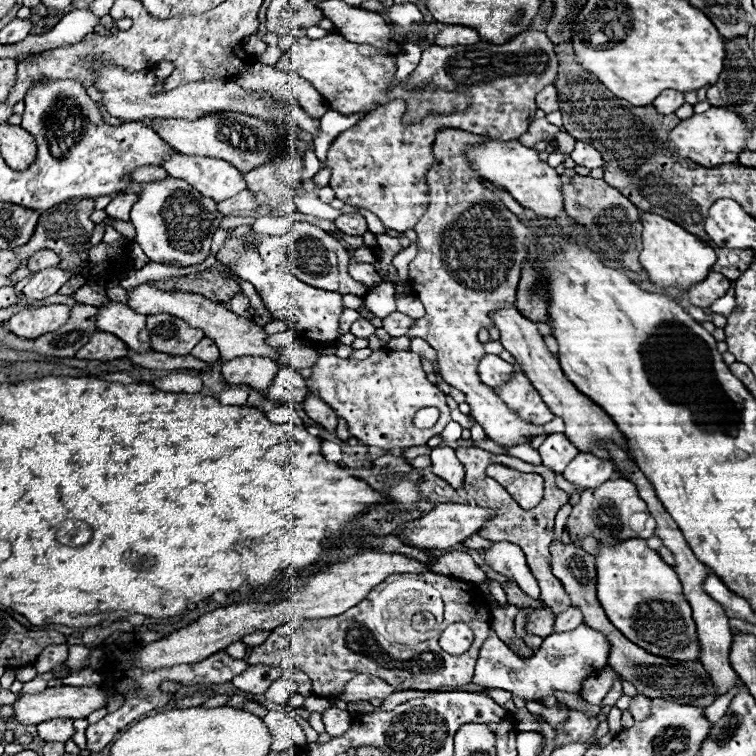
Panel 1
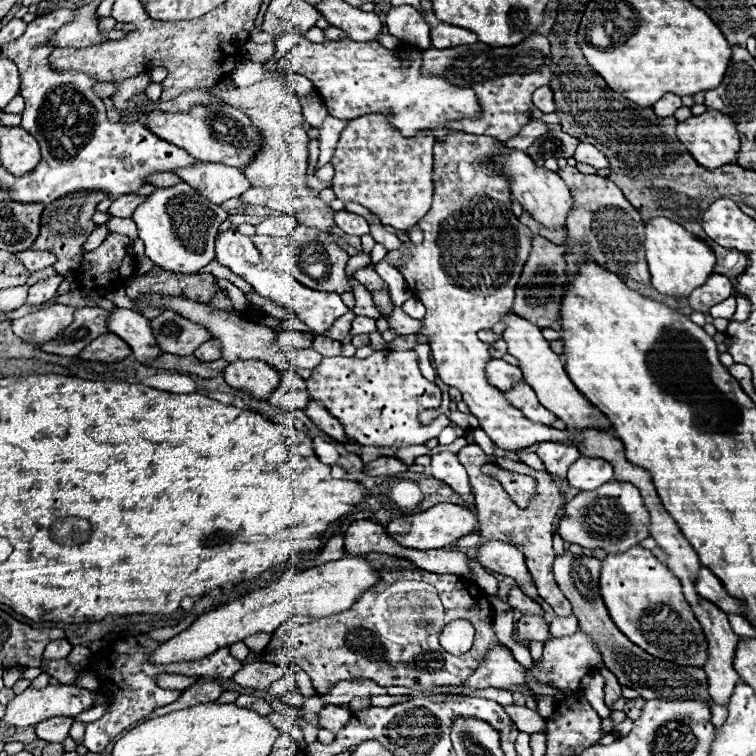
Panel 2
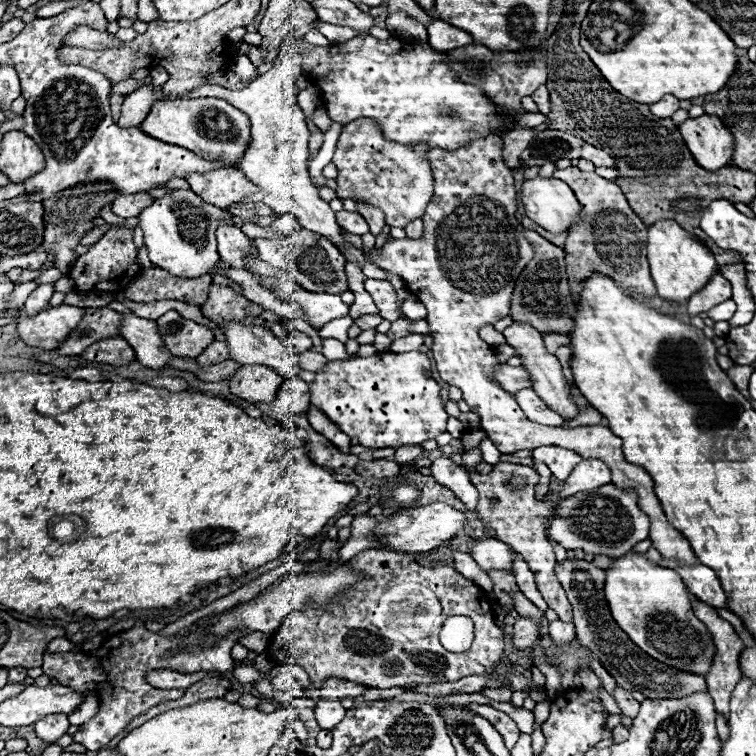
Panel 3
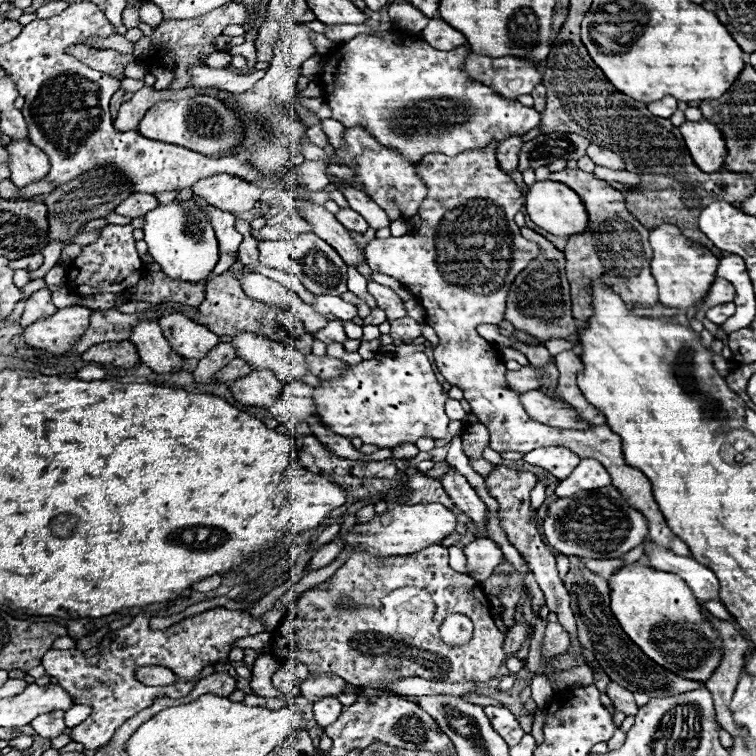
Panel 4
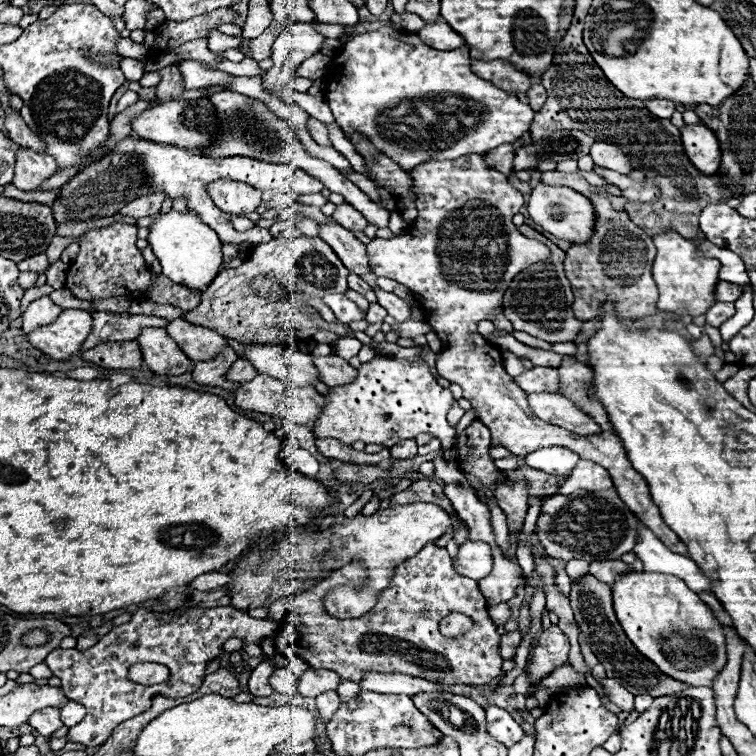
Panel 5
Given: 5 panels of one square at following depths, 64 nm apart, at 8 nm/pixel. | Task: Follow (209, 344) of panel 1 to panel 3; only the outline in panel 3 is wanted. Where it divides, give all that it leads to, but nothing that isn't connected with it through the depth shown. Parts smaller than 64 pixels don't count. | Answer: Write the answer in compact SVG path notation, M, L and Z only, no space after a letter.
M214 340L210 346L206 346L206 348L200 352L200 356L198 356L196 360L198 360L202 366L210 366L210 364L228 360L228 348L226 348L226 342Z

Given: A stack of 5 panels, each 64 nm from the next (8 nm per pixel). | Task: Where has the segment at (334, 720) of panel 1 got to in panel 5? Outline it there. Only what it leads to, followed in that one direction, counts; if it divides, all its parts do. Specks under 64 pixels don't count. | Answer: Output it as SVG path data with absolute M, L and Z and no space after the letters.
M324 692L316 696L316 712L324 722L332 720L332 716L336 714L336 708L340 708L340 698L336 692Z

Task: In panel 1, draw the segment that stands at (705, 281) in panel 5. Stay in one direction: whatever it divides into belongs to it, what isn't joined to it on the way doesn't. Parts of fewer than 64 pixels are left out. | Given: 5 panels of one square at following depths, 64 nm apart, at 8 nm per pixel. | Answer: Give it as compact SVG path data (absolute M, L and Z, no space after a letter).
M642 212L640 222L644 226L640 264L656 286L674 286L674 288L688 290L692 284L704 280L708 270L716 262L716 254L708 244L704 244L694 234L686 232L672 220L652 214L652 212Z

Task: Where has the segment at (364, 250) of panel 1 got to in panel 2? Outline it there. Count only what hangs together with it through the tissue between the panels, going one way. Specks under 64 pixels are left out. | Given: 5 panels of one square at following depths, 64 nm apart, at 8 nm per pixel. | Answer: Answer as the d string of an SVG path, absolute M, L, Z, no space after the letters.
M360 252L360 254L356 254L356 256L352 256L352 258L348 260L346 272L348 272L348 274L352 274L354 270L358 270L358 268L362 268L362 266L366 266L366 264L370 264L370 254Z

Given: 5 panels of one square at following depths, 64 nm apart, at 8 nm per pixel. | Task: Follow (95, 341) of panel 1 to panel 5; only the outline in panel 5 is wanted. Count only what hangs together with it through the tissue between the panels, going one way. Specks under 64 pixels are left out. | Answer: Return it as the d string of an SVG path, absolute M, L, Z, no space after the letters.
M104 342L86 352L82 358L94 362L104 368L140 368L142 366L142 352L138 342Z

